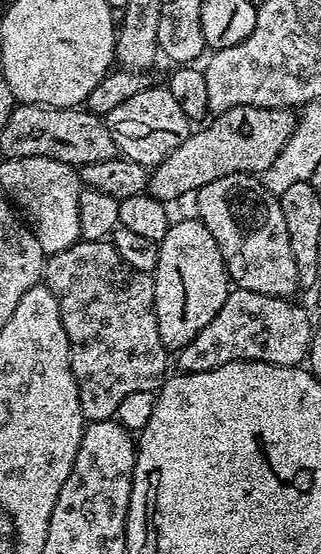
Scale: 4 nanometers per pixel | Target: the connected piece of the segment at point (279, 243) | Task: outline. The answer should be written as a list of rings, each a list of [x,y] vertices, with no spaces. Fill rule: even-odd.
[[[250,172],[225,174],[200,188],[194,200],[199,207],[198,220],[209,230],[209,234],[213,234],[213,242],[217,242],[217,250],[221,250],[221,258],[227,266],[228,277],[238,287],[266,296],[294,297],[299,275],[295,266],[295,255],[291,249],[283,205],[280,197],[270,192],[258,175]]]

